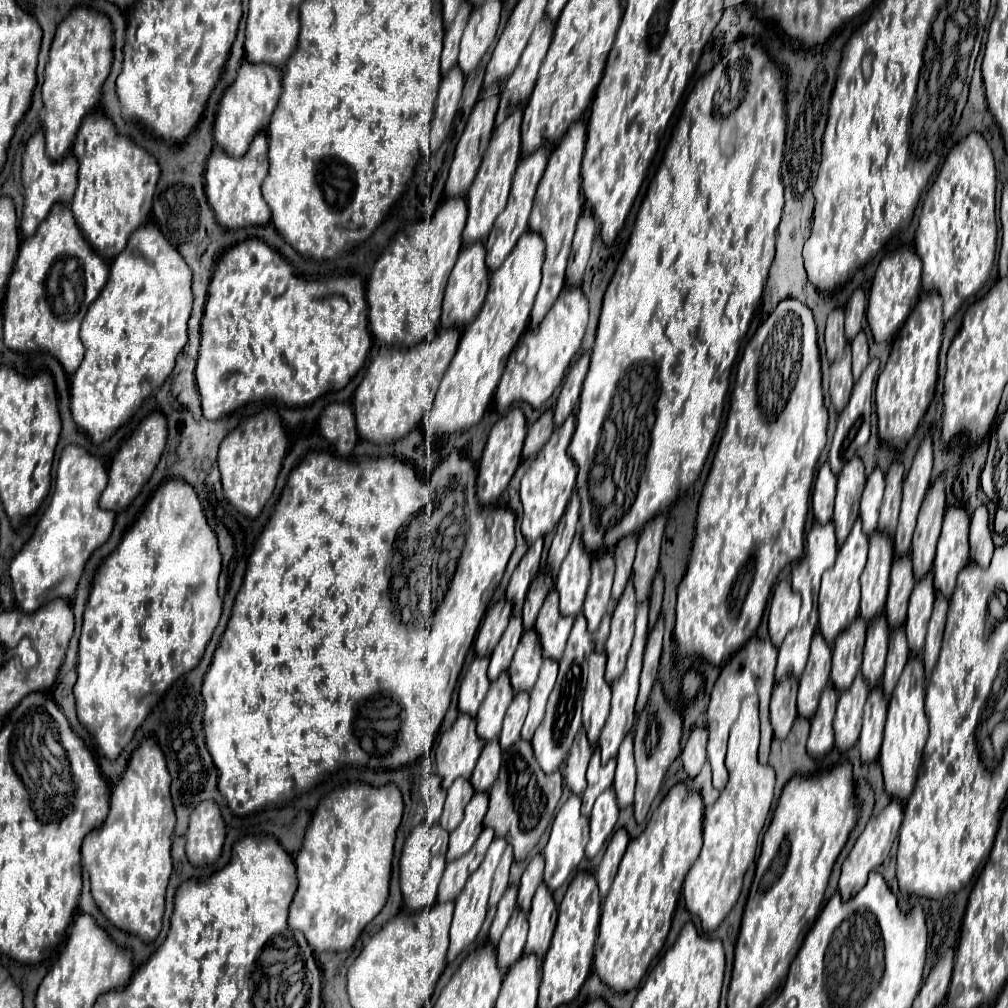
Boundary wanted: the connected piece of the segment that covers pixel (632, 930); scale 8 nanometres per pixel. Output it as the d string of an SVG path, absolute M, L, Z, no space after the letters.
M679 782L651 814L647 828L629 842L613 886L603 902L599 938L595 946L595 972L601 982L615 992L623 994L637 988L647 968L661 952L669 934L673 910L681 896L685 874L701 850L701 826L701 792L693 792Z

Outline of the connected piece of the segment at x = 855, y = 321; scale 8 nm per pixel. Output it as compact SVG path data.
M857 288L845 306L845 336L847 336L847 340L853 340L857 336L857 330L861 330L863 314L865 314L865 294L861 288Z

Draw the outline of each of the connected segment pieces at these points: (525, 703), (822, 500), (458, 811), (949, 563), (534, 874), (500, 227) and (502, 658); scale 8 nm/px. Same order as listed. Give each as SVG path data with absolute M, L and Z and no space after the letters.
M527 692L515 694L515 698L513 698L509 710L507 710L501 736L499 736L503 750L509 748L513 742L519 740L519 732L521 732L521 726L523 726L525 714L527 714L527 708L529 708L529 694Z
M821 464L815 484L813 484L813 496L811 496L811 508L815 514L815 520L819 524L825 524L833 516L833 500L835 500L835 484L837 478L829 470L829 464Z
M457 778L451 788L447 790L447 802L445 802L445 810L441 816L441 826L443 830L451 832L457 828L457 824L463 818L463 810L467 806L467 802L471 800L471 796L475 794L473 786L469 780L465 778Z
M949 506L941 538L937 544L937 556L933 562L933 576L935 576L935 590L951 598L955 588L955 578L961 568L969 562L969 544L967 544L967 530L969 530L969 514L965 508Z
M535 854L523 876L521 876L521 884L519 884L519 898L517 898L517 904L521 906L521 910L529 912L529 906L531 906L531 898L537 890L537 886L543 882L543 856L541 854Z
M541 146L541 150L535 150L533 154L529 154L527 158L521 158L517 170L515 170L515 176L513 176L513 184L511 184L511 192L509 192L509 200L507 200L507 206L505 210L497 216L495 224L493 224L493 230L489 234L489 240L487 240L487 268L489 272L497 270L497 266L501 266L501 262L509 256L509 252L513 250L517 238L527 230L527 220L529 220L529 212L531 212L531 204L533 204L533 196L535 196L535 190L537 190L537 184L541 180L541 174L547 166L547 148Z
M513 616L509 620L509 626L505 630L505 634L501 636L497 648L491 654L491 664L489 664L489 678L495 680L501 672L505 672L513 660L513 652L519 644L519 638L523 636L523 626L521 626L521 618Z

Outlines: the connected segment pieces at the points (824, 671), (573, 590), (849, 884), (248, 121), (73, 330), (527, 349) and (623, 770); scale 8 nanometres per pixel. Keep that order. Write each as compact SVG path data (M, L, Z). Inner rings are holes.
M815 632L805 672L799 678L799 696L797 696L799 716L803 718L813 716L813 710L817 710L817 698L821 696L821 690L829 682L829 672L831 672L831 646L823 640L821 632Z
M581 532L575 534L569 554L565 556L559 574L555 578L555 590L559 592L559 608L565 616L577 616L581 612L585 590L589 586L591 554L585 550Z
M893 798L881 814L877 814L877 816L873 816L873 818L869 820L869 824L865 826L865 830L863 830L861 836L857 838L857 842L855 842L855 846L853 846L851 854L847 856L847 860L845 860L845 864L843 864L843 870L841 870L839 892L841 892L843 900L853 898L853 896L865 886L869 872L873 872L875 868L879 868L879 866L883 864L883 860L889 856L889 850L891 850L891 844L893 844L895 838L897 838L901 820L903 820L903 804L901 804L897 798Z
M245 60L237 70L235 82L225 90L219 102L213 126L215 144L231 156L245 154L253 136L267 128L279 96L281 96L281 70L277 70L271 64L253 64Z
M61 202L55 204L37 232L19 246L3 306L5 346L19 352L47 350L63 364L67 374L73 374L85 354L79 338L81 320L105 286L107 274L109 266L83 238L71 208Z
M569 286L563 288L543 322L535 330L527 330L517 348L511 352L505 372L499 380L497 394L495 394L495 404L499 412L505 412L513 402L527 402L533 408L539 408L561 384L573 356L577 354L581 346L581 338L585 334L589 310L587 310L587 298L581 292L579 286ZM523 350L523 358L517 360L517 352Z
M627 734L619 746L617 754L617 772L613 780L619 808L633 804L635 790L635 762L633 762L633 734Z

